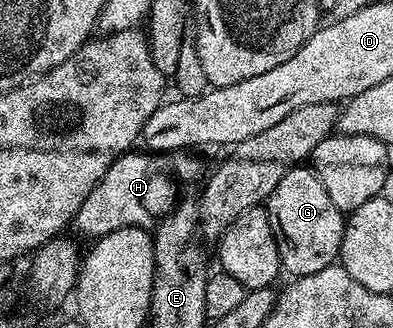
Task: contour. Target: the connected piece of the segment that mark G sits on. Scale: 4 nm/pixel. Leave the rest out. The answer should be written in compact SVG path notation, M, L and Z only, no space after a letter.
M311 168L291 169L268 196L266 208L285 274L292 273L288 275L293 278L314 275L314 271L322 271L339 258L346 217L334 207L326 187L322 187Z

